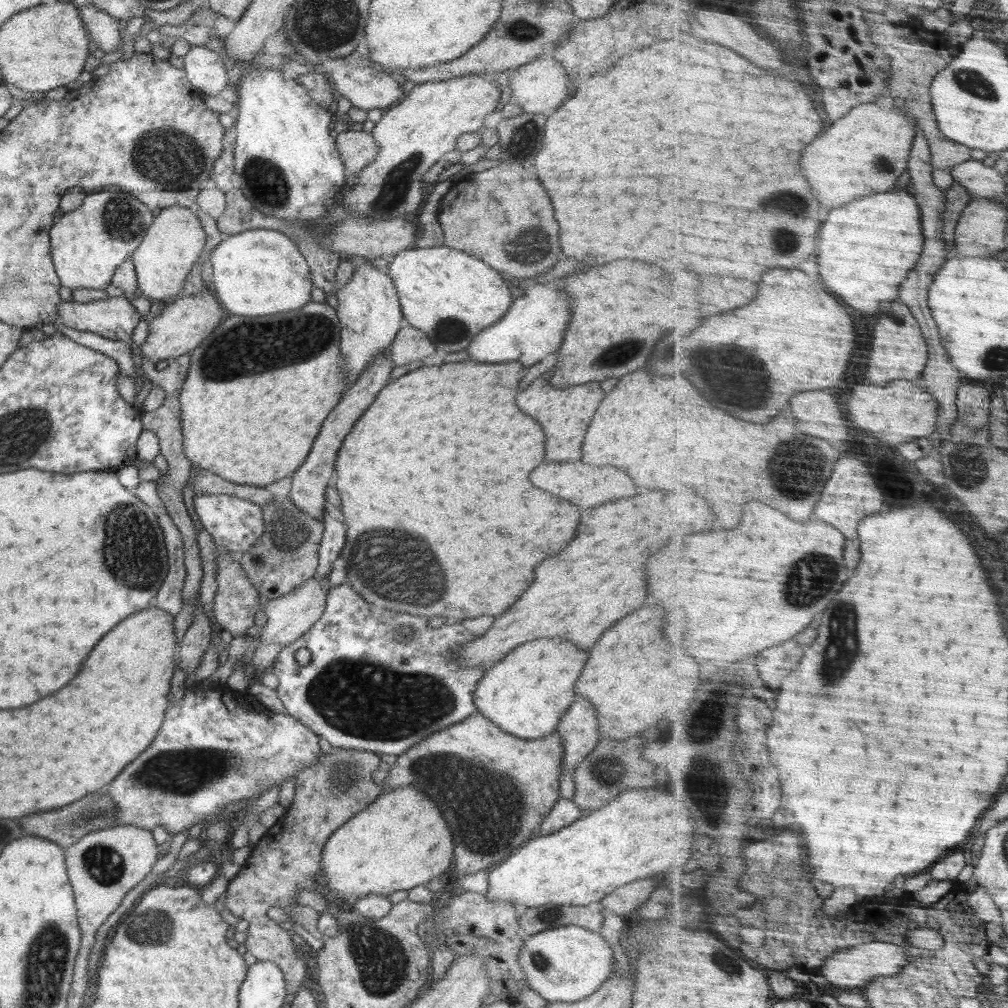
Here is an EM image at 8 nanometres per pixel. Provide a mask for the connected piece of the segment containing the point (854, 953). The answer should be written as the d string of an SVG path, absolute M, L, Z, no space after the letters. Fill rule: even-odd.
M886 941L869 942L863 945L837 952L825 960L820 969L821 974L834 986L858 990L868 988L878 977L900 974L909 964L909 950L897 943Z

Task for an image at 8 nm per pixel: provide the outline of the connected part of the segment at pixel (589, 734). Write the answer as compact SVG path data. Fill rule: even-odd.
M576 698L570 704L570 708L560 719L556 732L561 736L563 744L563 772L576 768L602 737L594 708L586 698Z

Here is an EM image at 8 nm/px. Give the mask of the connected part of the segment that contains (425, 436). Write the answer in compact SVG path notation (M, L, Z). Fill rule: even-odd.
M472 361L414 369L400 376L399 379L390 380L383 387L384 392L380 391L376 395L374 402L362 413L352 430L346 435L346 439L338 449L335 462L335 470L338 474L338 496L342 502L344 524L348 526L348 534L346 534L345 545L340 556L347 564L347 582L362 598L366 599L366 602L394 612L425 616L426 618L444 616L455 622L464 621L466 618L476 618L482 614L498 616L506 608L510 608L512 602L516 602L522 596L522 592L532 584L534 566L538 566L538 562L546 560L544 556L558 554L558 550L562 550L574 538L576 526L580 520L578 508L562 498L554 498L552 494L538 490L528 480L530 470L536 468L538 464L542 464L542 460L544 460L544 442L546 442L544 438L546 436L544 436L542 428L530 416L526 416L522 410L518 410L518 406L514 402L518 384L520 384L520 372L524 370L524 367L525 365L516 361L500 364ZM458 478L476 482L476 484L484 482L484 484L492 486L492 490L496 490L494 494L500 494L500 496L450 496L450 494L442 494L446 490L438 490L438 488L454 486L458 482ZM538 546L542 546L542 554L536 552Z

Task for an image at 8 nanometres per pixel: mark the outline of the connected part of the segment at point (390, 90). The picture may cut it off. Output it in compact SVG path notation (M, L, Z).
M338 64L333 67L329 80L334 88L340 92L341 97L346 97L352 102L354 107L362 110L372 110L380 108L384 111L398 103L398 98L402 96L402 87L395 80L396 77L387 71L376 70L375 68L360 67L354 64Z

